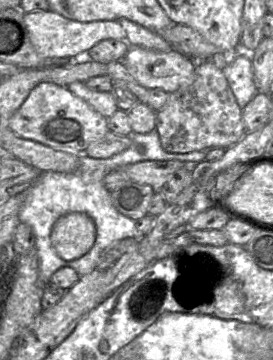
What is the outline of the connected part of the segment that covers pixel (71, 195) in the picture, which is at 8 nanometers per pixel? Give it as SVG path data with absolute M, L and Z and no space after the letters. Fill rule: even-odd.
M156 128L147 134L132 132L129 135L131 145L123 152L107 159L95 159L88 155L79 155L79 167L73 173L47 171L42 172L37 181L24 193L24 202L19 212L20 222L28 224L36 237L35 248L39 258L39 275L47 285L52 274L62 267L73 268L80 276L96 269L101 253L112 243L124 238L138 238L135 221L122 215L112 203L110 192L103 184L104 177L128 164L141 161L203 161L206 154L212 149L207 148L189 153L171 153L165 151L160 142ZM70 212L81 212L90 216L96 226L96 239L92 248L76 260L64 260L54 250L51 242L52 228L57 219Z

